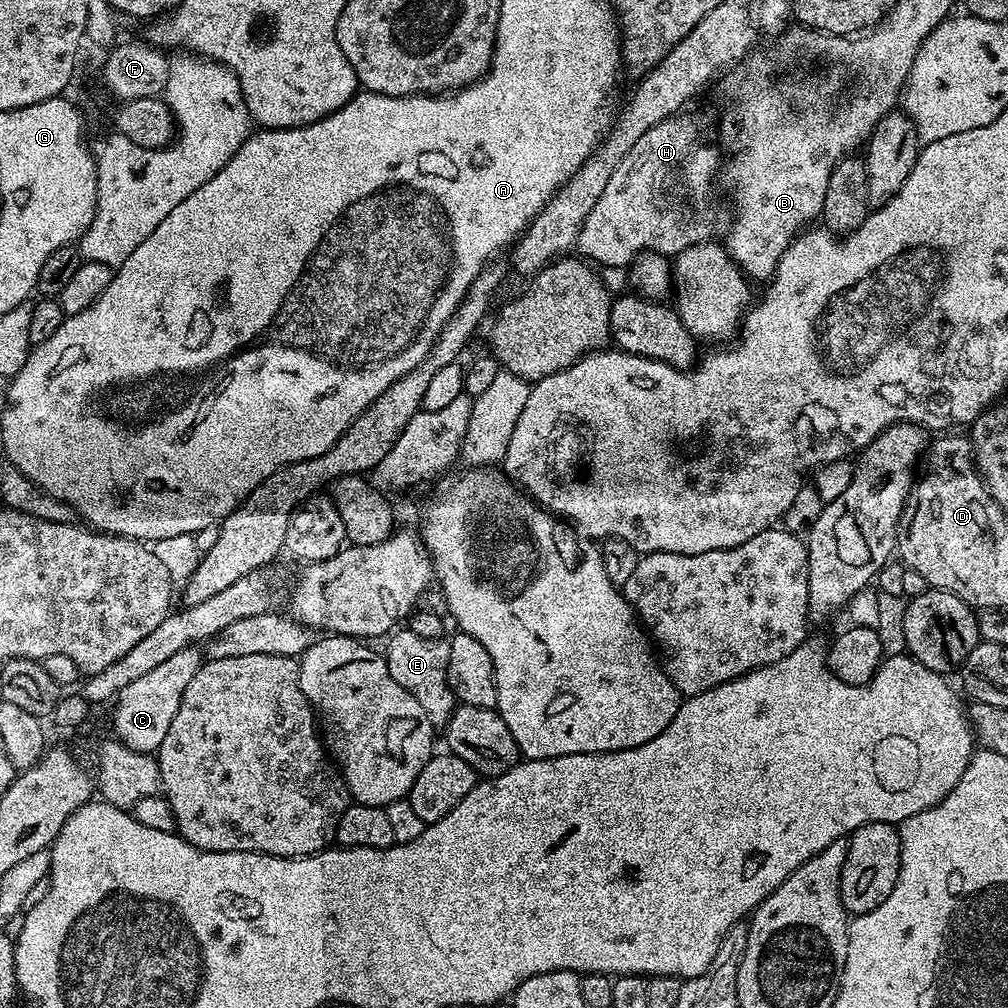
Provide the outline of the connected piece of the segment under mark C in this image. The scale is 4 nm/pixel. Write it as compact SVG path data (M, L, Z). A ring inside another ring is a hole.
M199 647L183 648L178 654L170 654L170 659L147 672L143 678L130 682L114 701L116 709L112 712L112 728L116 731L113 732L115 739L135 752L159 752L162 738L166 738L166 730L170 730L170 722L174 722L174 714L178 712L182 694L186 686L190 686L190 678L198 674L201 663Z

